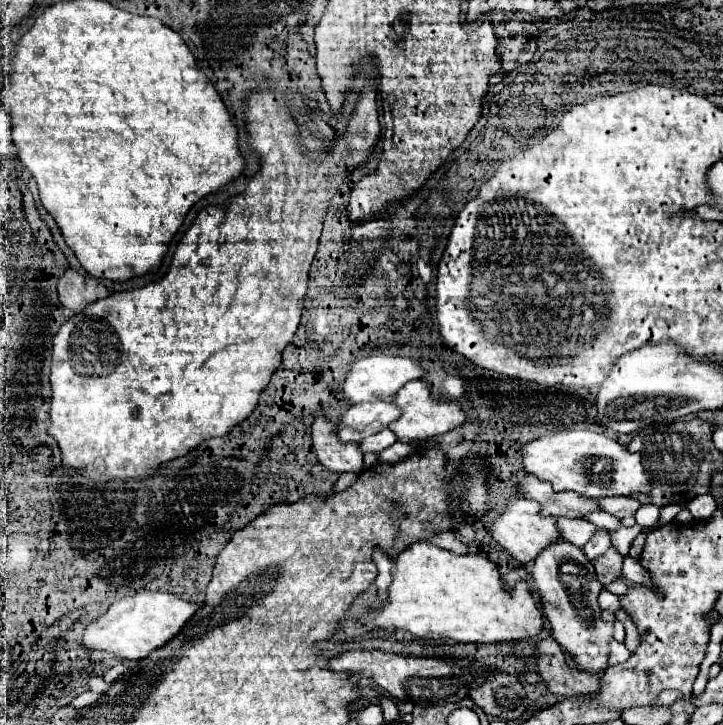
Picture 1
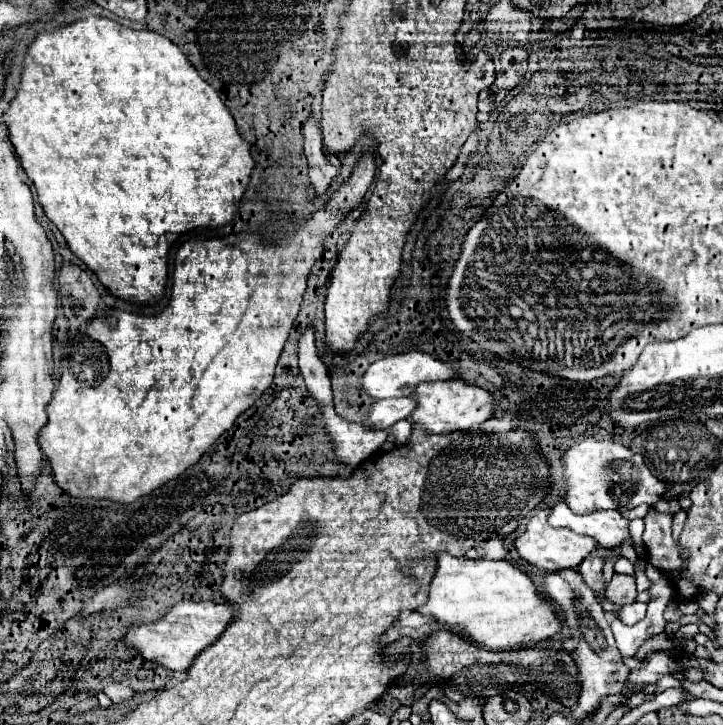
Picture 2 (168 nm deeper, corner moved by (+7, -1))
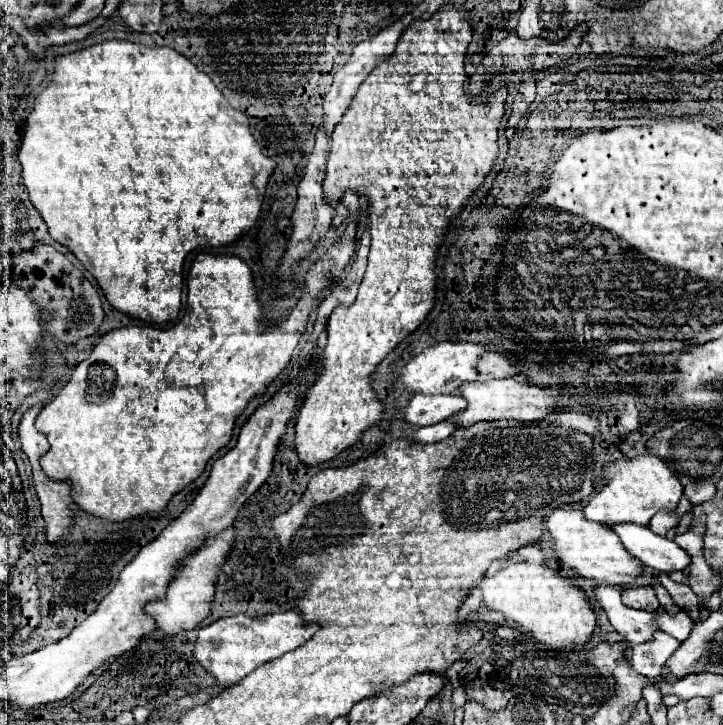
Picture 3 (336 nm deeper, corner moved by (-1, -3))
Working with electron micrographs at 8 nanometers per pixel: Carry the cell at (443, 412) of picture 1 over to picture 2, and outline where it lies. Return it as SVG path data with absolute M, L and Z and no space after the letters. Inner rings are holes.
M448 379L448 381L436 381L436 383L420 383L414 389L414 399L416 399L416 409L408 417L414 425L422 425L428 435L444 435L452 431L466 431L474 425L484 423L492 411L494 411L494 401L488 391L462 383L458 379Z

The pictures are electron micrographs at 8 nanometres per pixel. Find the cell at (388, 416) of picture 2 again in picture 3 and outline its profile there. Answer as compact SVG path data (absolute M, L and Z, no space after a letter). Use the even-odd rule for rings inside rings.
M414 395L406 407L406 421L412 425L434 425L450 415L466 409L466 399L460 395Z

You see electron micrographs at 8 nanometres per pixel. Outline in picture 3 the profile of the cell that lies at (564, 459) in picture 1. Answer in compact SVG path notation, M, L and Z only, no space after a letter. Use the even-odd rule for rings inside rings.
M644 455L638 459L620 459L604 465L604 487L596 491L590 503L584 507L586 519L618 525L618 523L638 523L648 527L650 519L658 511L674 513L682 499L682 483L678 473L674 473L668 463L656 455Z

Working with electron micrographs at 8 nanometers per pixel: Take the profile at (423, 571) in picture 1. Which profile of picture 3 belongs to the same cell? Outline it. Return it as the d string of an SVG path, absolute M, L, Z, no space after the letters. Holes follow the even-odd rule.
M512 563L500 569L492 579L484 581L482 595L486 609L498 611L516 621L524 635L552 651L564 651L588 643L598 627L598 617L586 593L548 565Z

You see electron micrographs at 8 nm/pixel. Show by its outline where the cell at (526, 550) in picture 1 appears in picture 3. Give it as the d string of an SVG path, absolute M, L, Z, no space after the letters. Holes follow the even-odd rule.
M556 509L546 521L546 529L550 533L550 539L554 541L554 553L558 555L558 561L566 567L572 567L582 577L626 587L632 585L644 573L644 565L622 547L618 535L614 535L608 525L588 521L582 511Z

